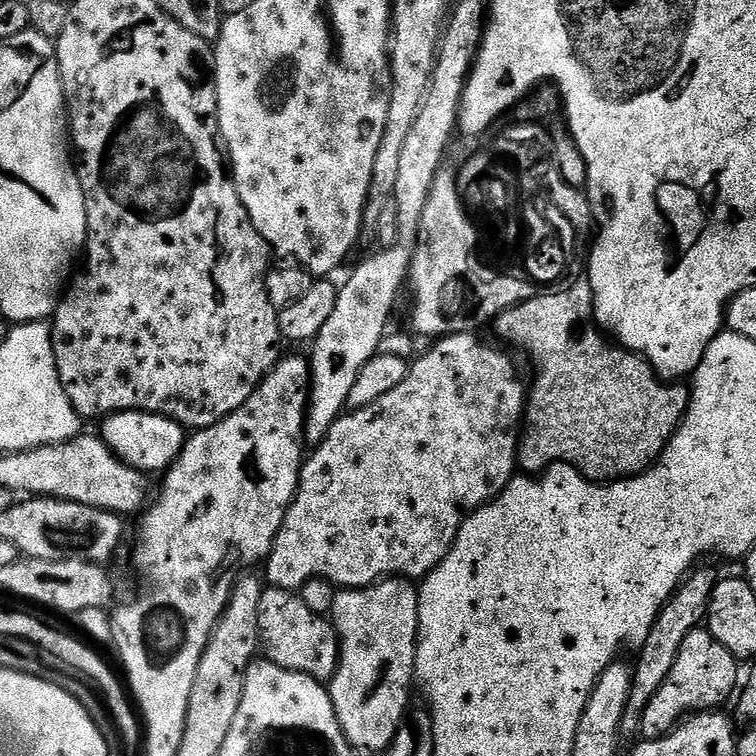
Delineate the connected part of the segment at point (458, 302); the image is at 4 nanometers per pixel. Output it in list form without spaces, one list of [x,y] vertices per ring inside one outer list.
[[[448,166],[441,167],[432,183],[426,210],[420,215],[420,237],[410,271],[412,328],[418,335],[443,338],[456,332],[476,332],[485,327],[486,315],[513,300],[521,303],[526,294],[524,285],[491,276],[473,260],[477,235],[477,225],[472,225],[471,218],[464,213],[455,174]]]

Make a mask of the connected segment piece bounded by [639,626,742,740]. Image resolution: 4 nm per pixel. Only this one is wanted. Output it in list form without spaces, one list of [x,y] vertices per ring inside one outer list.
[[[707,627],[695,628],[686,634],[682,650],[678,650],[678,662],[666,677],[666,682],[658,686],[658,694],[650,698],[650,706],[640,719],[639,735],[644,740],[657,740],[671,732],[681,720],[697,713],[723,709],[728,699],[733,699],[742,680],[742,668],[734,654],[709,634]]]

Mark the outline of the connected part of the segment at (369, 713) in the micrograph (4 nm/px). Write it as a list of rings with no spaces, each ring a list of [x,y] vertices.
[[[407,578],[378,580],[374,584],[369,584],[366,588],[345,588],[335,593],[330,619],[332,627],[336,629],[336,634],[340,637],[340,661],[336,667],[336,673],[333,674],[330,683],[327,685],[327,690],[332,695],[334,714],[338,718],[338,726],[342,726],[342,734],[352,743],[352,747],[357,753],[376,752],[376,754],[382,754],[394,742],[401,724],[405,723],[406,717],[409,715],[408,699],[412,696],[412,688],[414,692],[414,677],[416,675],[416,635],[418,634],[419,601],[420,594],[417,585]]]

